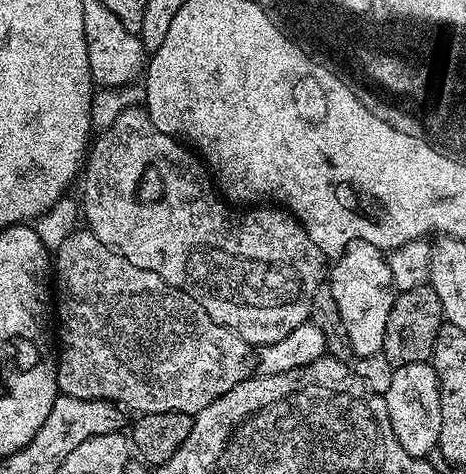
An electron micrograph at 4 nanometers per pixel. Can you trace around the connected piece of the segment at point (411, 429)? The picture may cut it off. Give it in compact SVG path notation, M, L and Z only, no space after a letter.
M432 363L403 364L393 369L391 390L387 390L385 405L391 418L391 430L399 438L399 446L412 456L428 457L434 451L441 429L439 382Z

